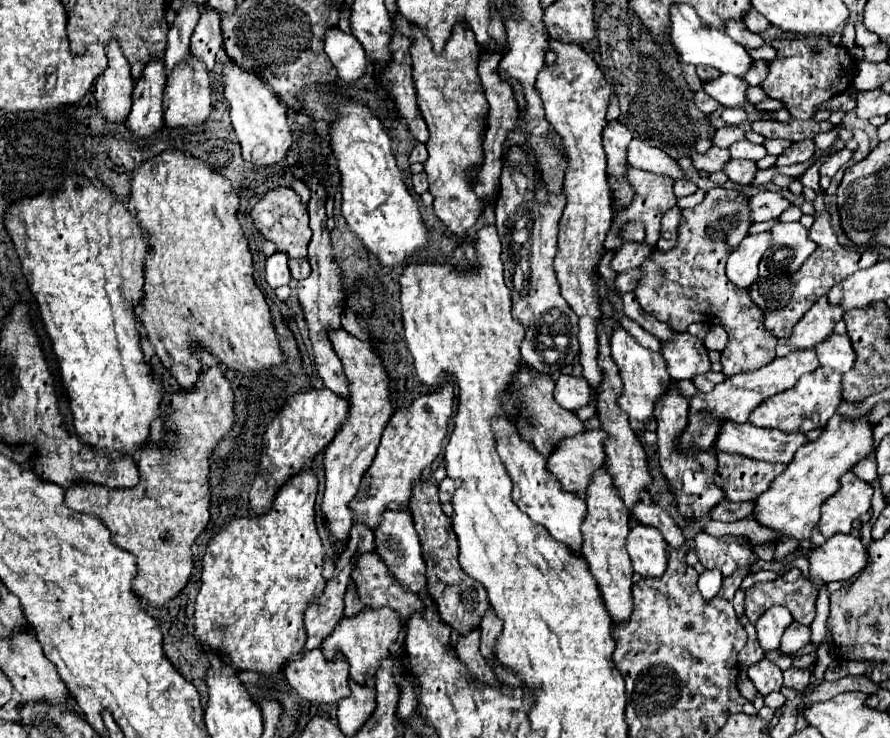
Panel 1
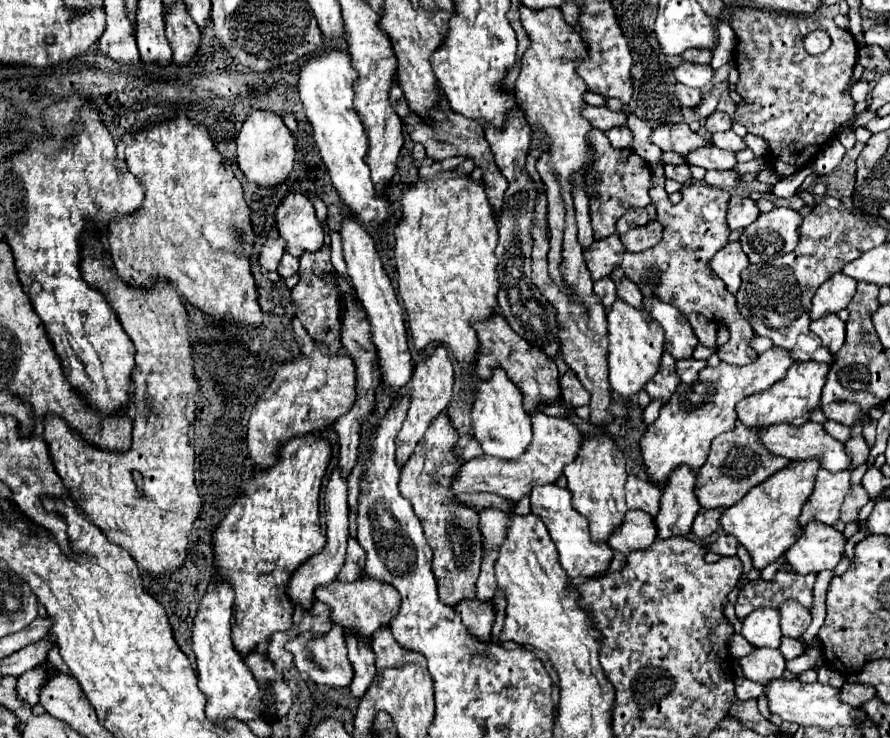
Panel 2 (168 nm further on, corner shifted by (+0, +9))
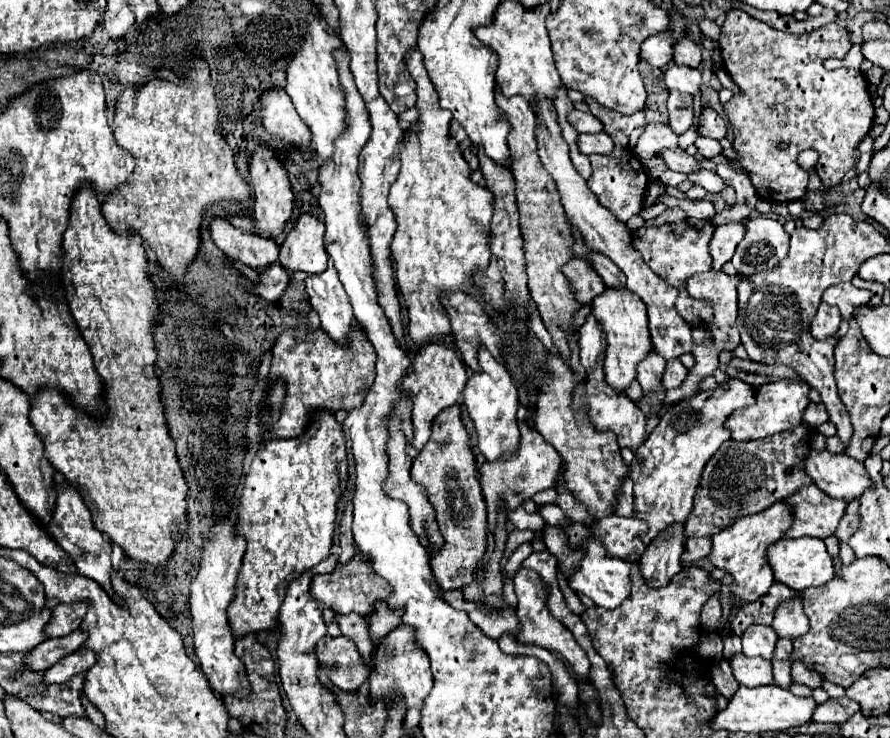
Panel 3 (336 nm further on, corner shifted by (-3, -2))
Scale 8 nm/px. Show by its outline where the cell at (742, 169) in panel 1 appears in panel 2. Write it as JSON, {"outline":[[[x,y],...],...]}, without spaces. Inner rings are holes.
{"outline":[[[716,146],[694,148],[684,158],[690,166],[700,166],[704,170],[732,170],[736,164],[734,152],[724,152]]]}

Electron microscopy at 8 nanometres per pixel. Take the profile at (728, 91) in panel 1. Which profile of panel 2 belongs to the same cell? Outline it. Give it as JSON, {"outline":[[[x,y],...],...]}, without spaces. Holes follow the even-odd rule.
{"outline":[[[682,62],[678,68],[674,68],[674,78],[680,84],[702,88],[712,80],[712,68],[704,64],[692,64],[692,62]]]}

